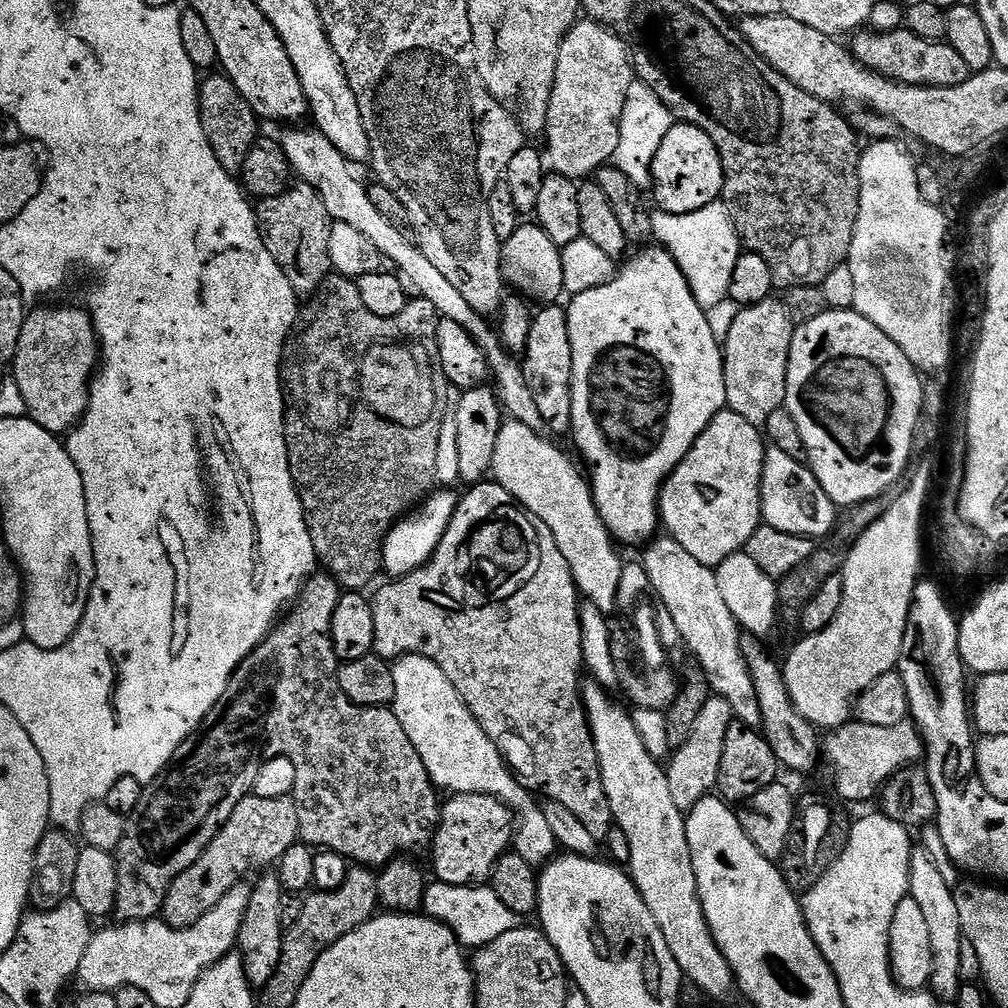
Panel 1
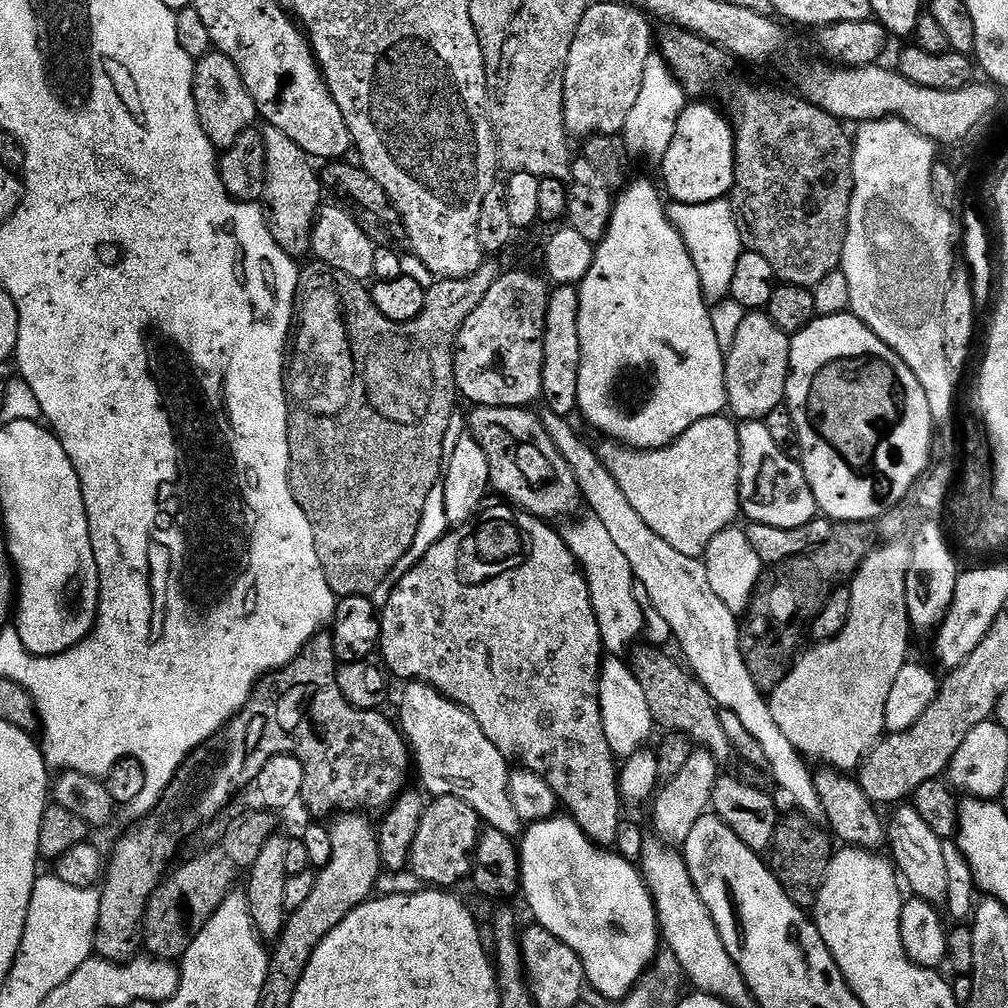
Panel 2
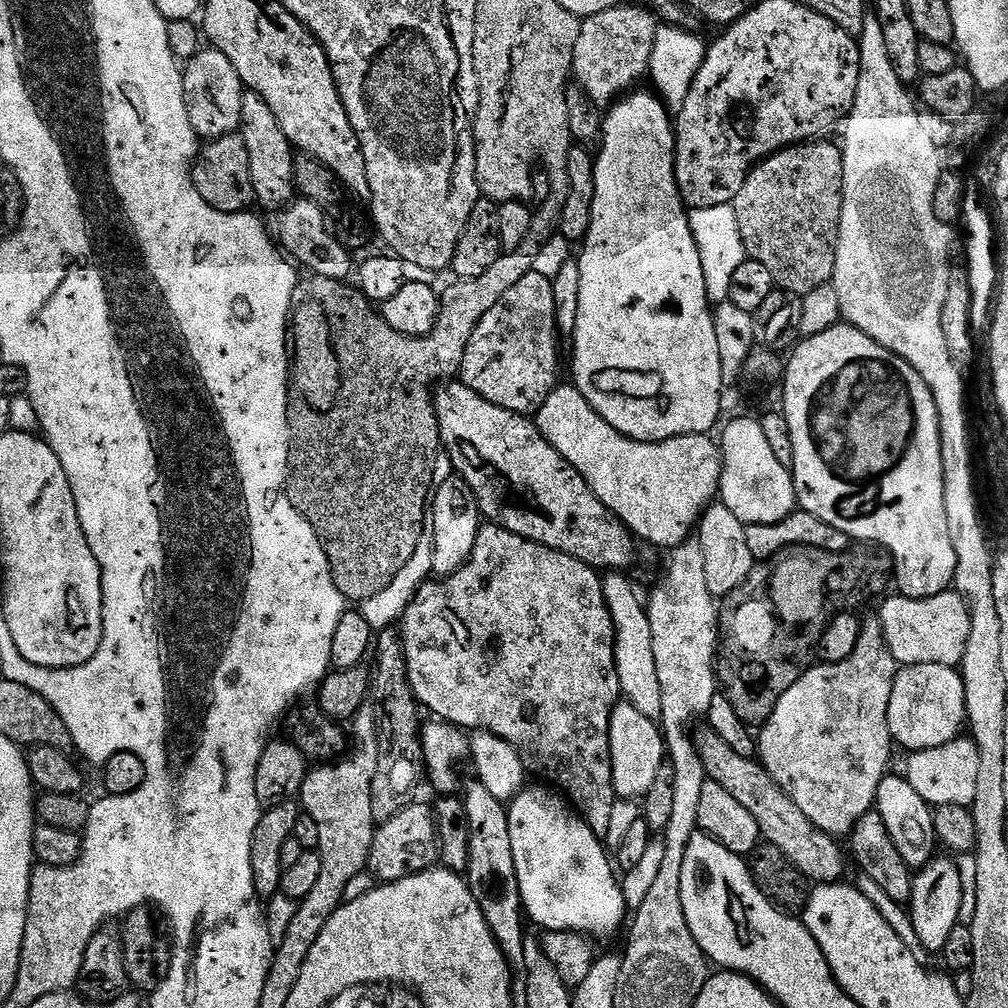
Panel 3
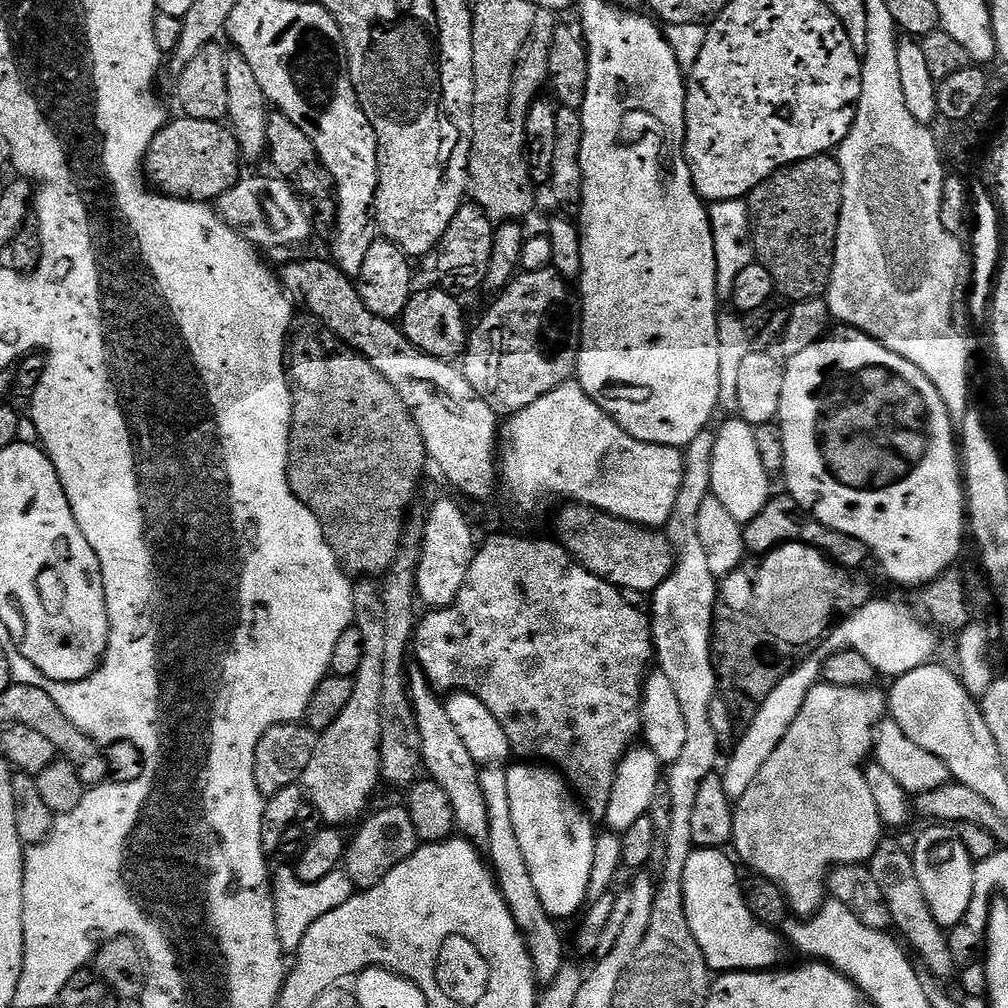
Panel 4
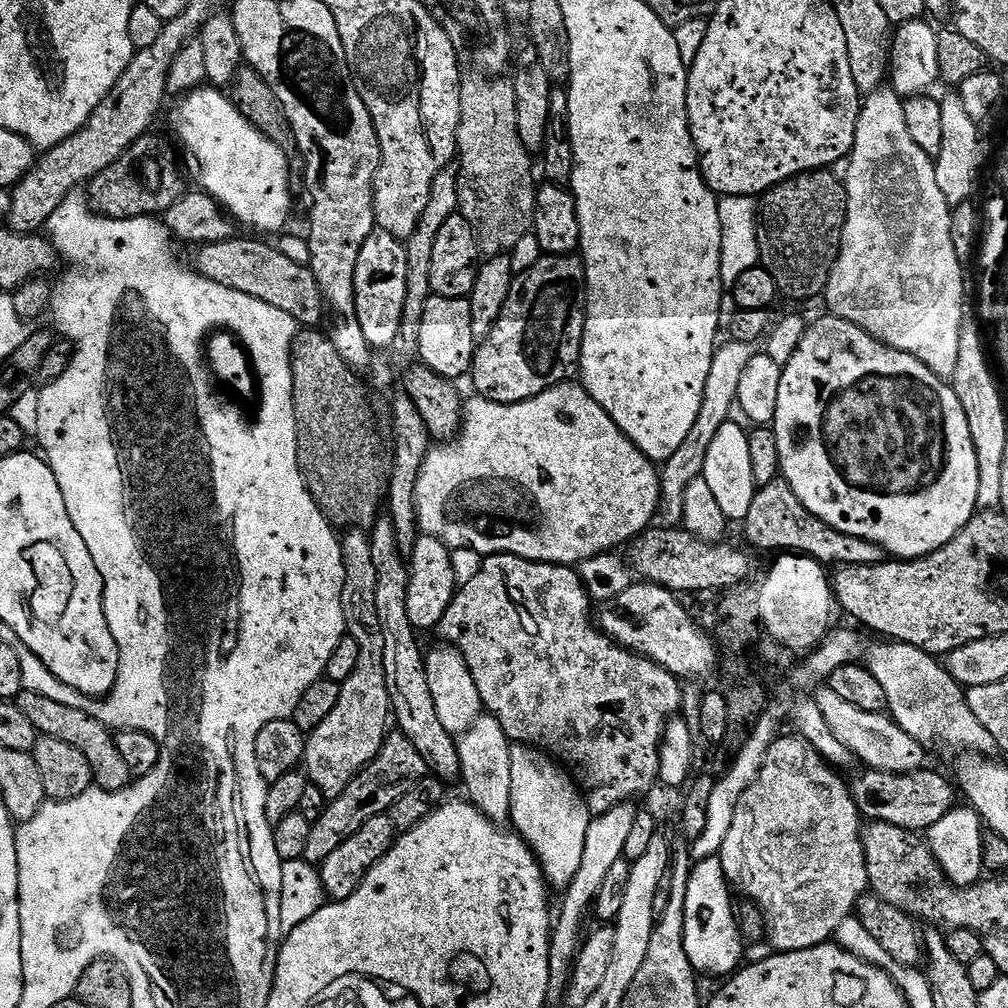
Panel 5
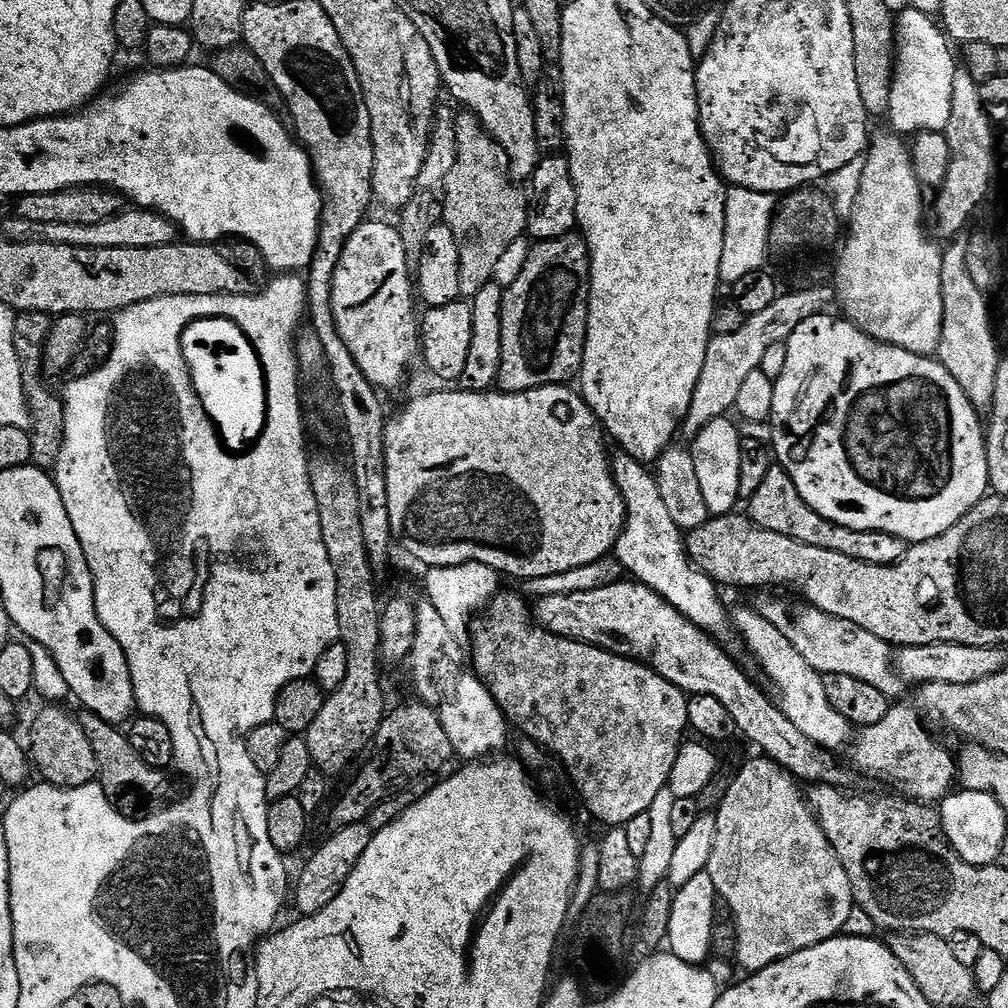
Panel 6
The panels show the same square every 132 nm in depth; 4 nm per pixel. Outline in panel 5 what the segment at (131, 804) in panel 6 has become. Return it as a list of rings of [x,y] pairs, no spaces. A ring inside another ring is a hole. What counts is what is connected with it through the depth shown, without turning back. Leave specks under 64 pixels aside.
[[[27,691],[21,692],[14,703],[18,706],[18,710],[22,710],[22,714],[26,714],[26,719],[34,726],[37,734],[58,738],[58,742],[66,742],[66,746],[74,746],[78,750],[82,750],[86,762],[90,762],[99,791],[120,792],[132,783],[134,779],[132,771],[130,766],[126,766],[126,762],[118,750],[113,729],[98,722],[98,718],[86,714],[83,710],[76,710],[73,707],[54,702],[53,699],[46,698],[43,694]]]

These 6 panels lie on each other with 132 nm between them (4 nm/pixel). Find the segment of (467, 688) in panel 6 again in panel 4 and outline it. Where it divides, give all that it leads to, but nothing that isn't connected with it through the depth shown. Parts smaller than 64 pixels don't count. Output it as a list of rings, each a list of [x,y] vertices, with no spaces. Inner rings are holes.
[[[500,766],[485,767],[480,773],[480,782],[482,798],[486,798],[486,811],[490,816],[490,838],[486,845],[486,856],[496,877],[496,884],[506,898],[506,904],[510,906],[510,914],[524,936],[537,981],[546,986],[554,982],[554,978],[558,978],[558,970],[562,970],[566,963],[564,940],[556,929],[557,921],[548,915],[546,906],[542,906],[542,898],[538,898],[538,890],[534,890],[534,882],[530,879],[530,866],[526,866],[522,846],[518,846],[514,817],[510,815],[510,790],[506,787],[505,769]]]

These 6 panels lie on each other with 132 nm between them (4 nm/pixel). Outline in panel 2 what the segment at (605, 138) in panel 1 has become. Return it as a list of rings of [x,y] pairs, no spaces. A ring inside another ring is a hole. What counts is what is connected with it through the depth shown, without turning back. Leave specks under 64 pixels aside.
[[[593,3],[584,12],[582,22],[578,26],[578,34],[574,34],[574,46],[570,46],[570,58],[566,62],[566,78],[564,79],[564,125],[569,137],[587,138],[589,136],[619,137],[626,126],[626,118],[630,118],[630,110],[634,110],[634,102],[638,102],[638,90],[642,90],[642,74],[646,70],[646,58],[654,55],[654,28],[650,25],[649,17],[635,7],[627,8],[624,4]]]

